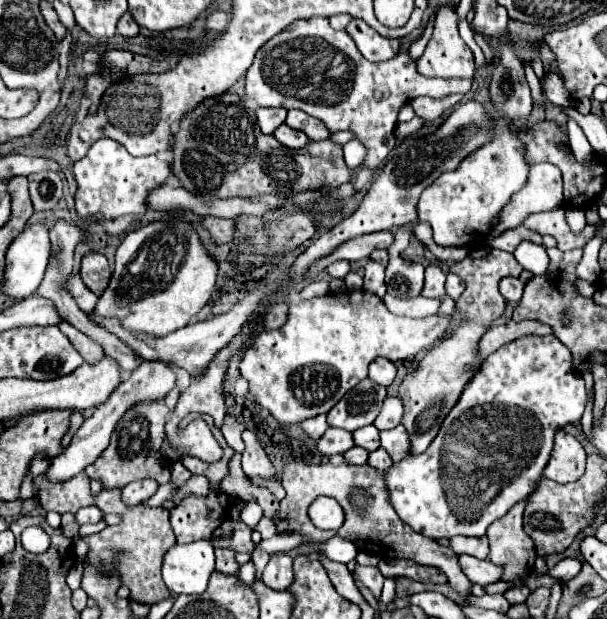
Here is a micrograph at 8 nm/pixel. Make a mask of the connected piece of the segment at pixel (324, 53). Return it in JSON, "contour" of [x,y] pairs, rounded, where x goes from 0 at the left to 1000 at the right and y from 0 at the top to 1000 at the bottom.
{"contour":[[[517,27],[484,34],[425,82],[405,118],[405,160],[422,173],[494,176],[527,192],[544,215],[580,212],[603,237],[603,257],[582,294],[586,309],[593,309],[616,292],[619,276],[652,234],[649,208],[662,170],[692,153],[731,160],[748,150],[771,150],[774,137],[778,131],[705,128],[692,121],[669,79],[649,95],[610,102],[570,50],[547,47],[537,27]]]}

